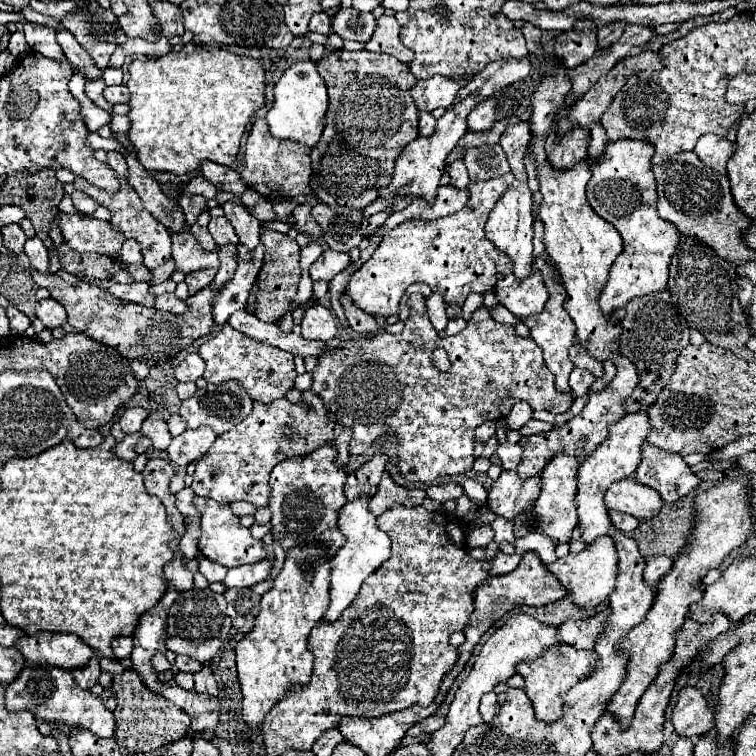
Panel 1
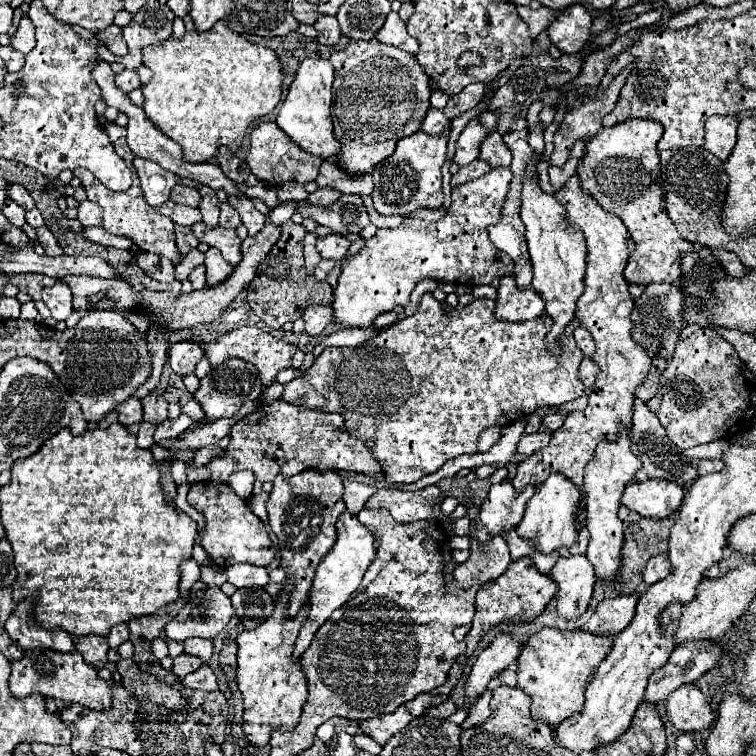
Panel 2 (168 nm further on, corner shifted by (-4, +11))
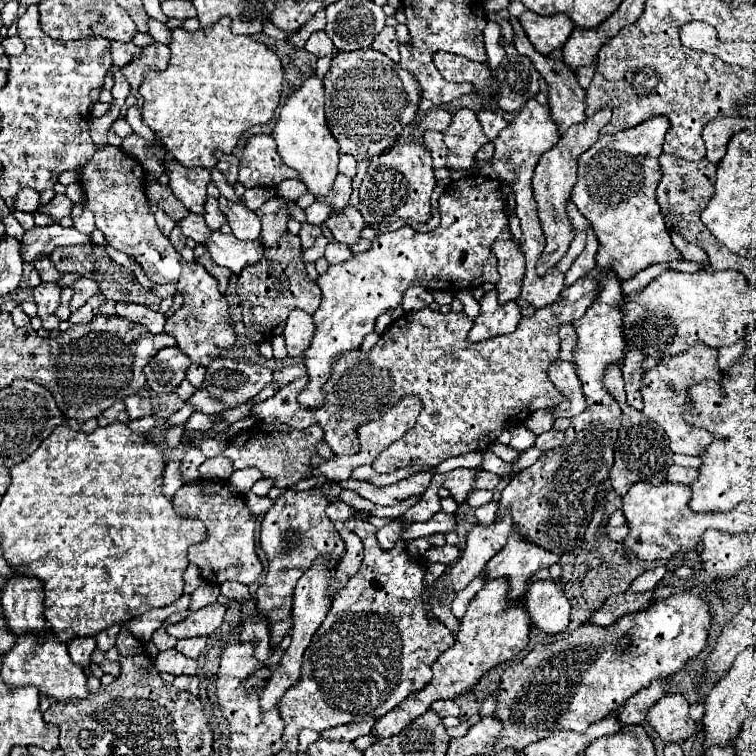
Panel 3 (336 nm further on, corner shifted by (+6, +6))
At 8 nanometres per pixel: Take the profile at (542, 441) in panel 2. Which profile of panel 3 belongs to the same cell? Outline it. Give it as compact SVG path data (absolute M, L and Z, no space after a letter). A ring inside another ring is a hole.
M549 429L547 433L543 433L543 435L539 435L539 437L537 437L535 447L537 447L537 449L541 449L541 451L549 451L549 449L553 449L553 447L561 445L561 443L563 443L563 431Z

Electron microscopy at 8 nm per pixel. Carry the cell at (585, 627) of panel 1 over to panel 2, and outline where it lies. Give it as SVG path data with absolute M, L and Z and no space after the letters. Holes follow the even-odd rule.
M637 592L603 600L583 628L591 634L609 634L609 636L619 634L633 620L637 600L639 600Z

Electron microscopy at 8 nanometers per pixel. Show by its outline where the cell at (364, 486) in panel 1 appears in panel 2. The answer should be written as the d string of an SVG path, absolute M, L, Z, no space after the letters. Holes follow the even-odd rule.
M345 480L345 492L343 492L343 502L351 514L357 514L365 502L375 494L377 488L355 482L355 480Z

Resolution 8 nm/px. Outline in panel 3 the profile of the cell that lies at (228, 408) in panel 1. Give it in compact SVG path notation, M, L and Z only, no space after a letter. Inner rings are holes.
M217 357L209 363L203 389L207 389L213 399L223 403L223 407L231 409L253 399L271 379L273 371L269 367Z

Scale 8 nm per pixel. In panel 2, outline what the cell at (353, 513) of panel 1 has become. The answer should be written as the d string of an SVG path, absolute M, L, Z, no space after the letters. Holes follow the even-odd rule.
M343 512L337 522L337 540L335 540L333 548L327 552L327 556L321 560L319 568L315 570L315 578L313 578L311 592L309 592L307 622L301 628L299 638L295 642L295 650L293 650L295 660L299 660L303 656L303 652L309 648L315 632L323 626L323 622L339 606L343 606L349 600L349 596L359 588L361 578L363 578L365 570L369 568L369 564L373 562L373 558L375 558L375 536L371 536L371 532L357 520L357 516Z

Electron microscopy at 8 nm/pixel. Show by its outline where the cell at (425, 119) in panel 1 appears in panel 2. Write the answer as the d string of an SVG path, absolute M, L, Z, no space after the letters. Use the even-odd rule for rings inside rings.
M431 108L423 120L423 132L431 134L431 136L439 136L441 132L449 132L451 128L451 122L445 118L443 110L437 110L437 108Z

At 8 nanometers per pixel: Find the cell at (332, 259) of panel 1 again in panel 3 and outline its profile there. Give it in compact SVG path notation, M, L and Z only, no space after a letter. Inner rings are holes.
M331 241L325 249L325 259L329 261L329 265L333 263L341 263L341 261L347 261L351 257L351 251L349 251L349 245L345 243L339 243L339 241Z

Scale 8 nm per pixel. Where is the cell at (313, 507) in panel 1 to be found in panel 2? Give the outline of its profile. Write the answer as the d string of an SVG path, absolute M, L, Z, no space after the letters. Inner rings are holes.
M303 470L301 474L295 474L295 476L291 476L291 478L283 478L281 474L273 480L273 492L271 492L271 496L269 496L269 502L267 502L267 512L269 512L269 526L271 526L271 530L275 532L275 536L277 536L277 540L279 540L279 550L281 550L281 566L285 568L285 572L287 572L287 580L285 580L285 584L289 582L289 578L293 576L295 578L295 584L293 584L293 590L291 590L291 594L289 594L289 608L287 608L287 616L293 616L293 614L297 614L299 612L299 608L307 602L307 598L309 598L309 588L311 588L311 582L313 582L313 576L315 576L315 568L319 566L319 560L323 560L323 556L331 550L331 546L335 544L335 524L337 524L337 518L339 518L339 514L345 510L345 504L343 504L343 484L341 484L341 476L339 476L339 472L333 472L333 470L329 470L329 472L315 472L315 470Z

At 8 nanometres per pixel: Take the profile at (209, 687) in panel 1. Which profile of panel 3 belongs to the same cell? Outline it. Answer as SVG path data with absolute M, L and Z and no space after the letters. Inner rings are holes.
M179 675L179 677L175 677L173 685L177 689L181 689L181 691L189 691L191 695L199 693L199 679L197 679L197 675Z

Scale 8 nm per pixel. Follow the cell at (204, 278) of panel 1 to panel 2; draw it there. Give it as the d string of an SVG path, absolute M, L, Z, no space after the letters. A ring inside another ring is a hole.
M209 248L205 252L205 268L207 268L207 286L221 284L233 272L233 266L227 260L223 260L217 248Z

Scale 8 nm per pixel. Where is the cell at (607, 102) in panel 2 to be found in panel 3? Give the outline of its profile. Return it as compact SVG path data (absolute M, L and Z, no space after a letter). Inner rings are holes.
M607 105L605 109L597 111L593 117L585 119L583 123L571 125L561 139L557 141L555 147L551 147L547 153L543 153L539 157L539 163L535 167L535 175L533 175L533 191L535 191L535 201L539 205L539 219L541 219L541 227L543 233L547 237L547 245L545 245L545 253L541 255L541 261L537 263L537 273L545 273L545 269L551 269L553 265L557 265L557 261L565 255L565 251L569 249L569 243L573 239L573 229L567 221L567 209L565 203L571 197L571 185L577 179L577 157L581 153L585 153L599 137L599 129L611 119L611 107Z

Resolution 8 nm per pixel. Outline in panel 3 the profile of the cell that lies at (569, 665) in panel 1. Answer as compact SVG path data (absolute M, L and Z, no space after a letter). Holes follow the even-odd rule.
M683 591L683 593L669 595L667 599L655 599L641 613L625 615L611 627L597 627L597 625L585 623L565 639L535 645L527 657L507 667L501 677L495 715L501 717L503 731L501 731L501 741L497 741L497 747L499 749L513 747L517 751L523 751L529 743L549 737L555 731L569 729L569 731L583 733L589 721L599 721L601 717L605 717L605 713L617 711L631 695L647 687L653 679L669 677L677 673L691 657L697 657L707 645L711 623L713 623L711 605L705 599L703 591L701 593ZM625 635L629 635L631 647L625 653L617 653L615 651L617 639Z

